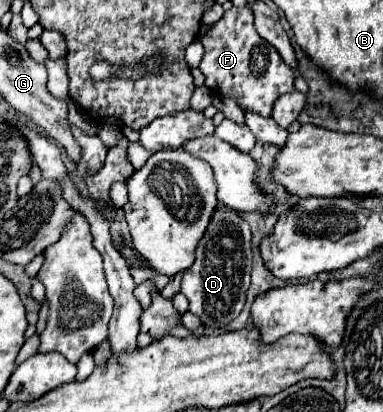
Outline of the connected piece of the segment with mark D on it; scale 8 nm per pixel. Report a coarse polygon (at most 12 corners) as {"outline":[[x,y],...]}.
{"outline":[[215,209],[183,271],[181,293],[203,327],[245,303],[251,227]]}

